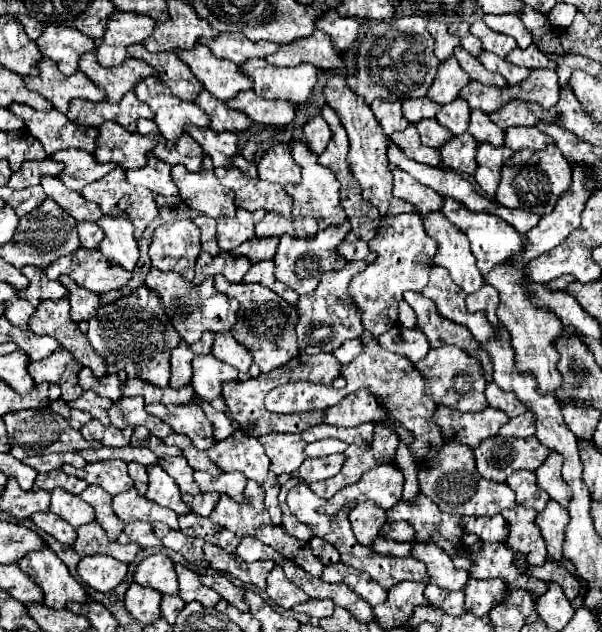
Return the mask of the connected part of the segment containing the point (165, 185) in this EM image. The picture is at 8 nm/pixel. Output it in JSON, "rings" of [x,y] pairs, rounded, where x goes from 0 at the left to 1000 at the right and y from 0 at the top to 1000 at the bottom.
{"rings":[[[249,244],[246,259],[239,266],[209,269],[209,282],[213,282],[216,291],[223,291],[223,294],[243,294],[256,307],[292,310],[292,291],[286,288],[282,269],[286,269],[286,263],[272,259],[269,253],[256,250],[256,259],[252,259],[252,244]]]}

